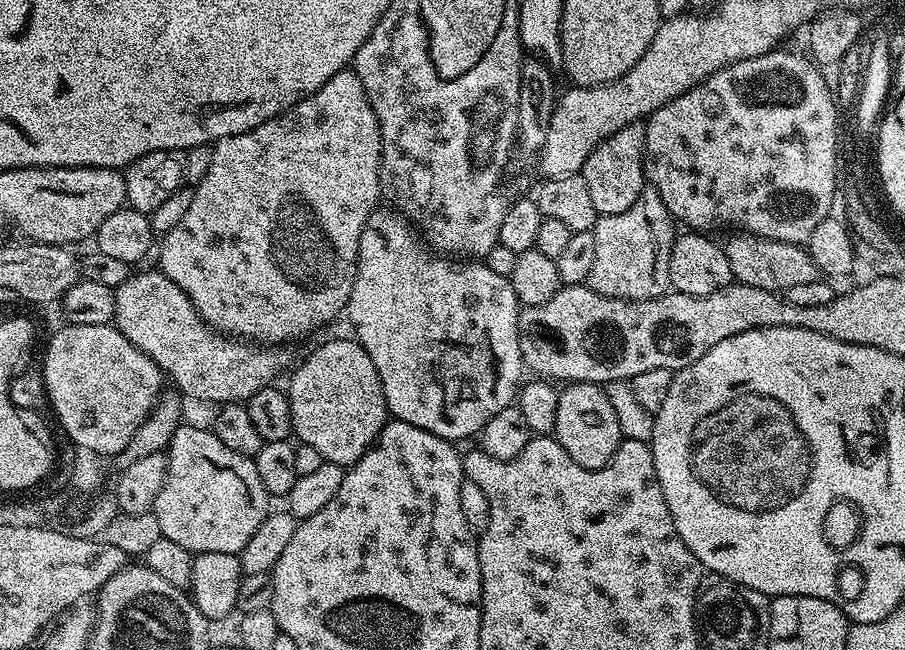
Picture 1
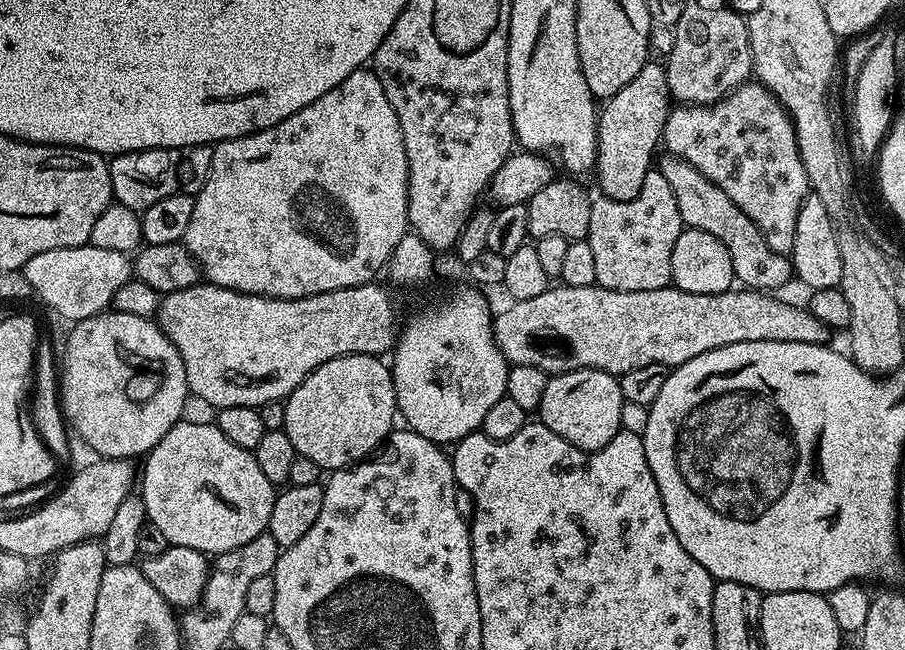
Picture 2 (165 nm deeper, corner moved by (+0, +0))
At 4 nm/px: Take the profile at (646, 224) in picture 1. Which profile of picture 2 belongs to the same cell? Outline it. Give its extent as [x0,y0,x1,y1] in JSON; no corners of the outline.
[588,170,685,290]

